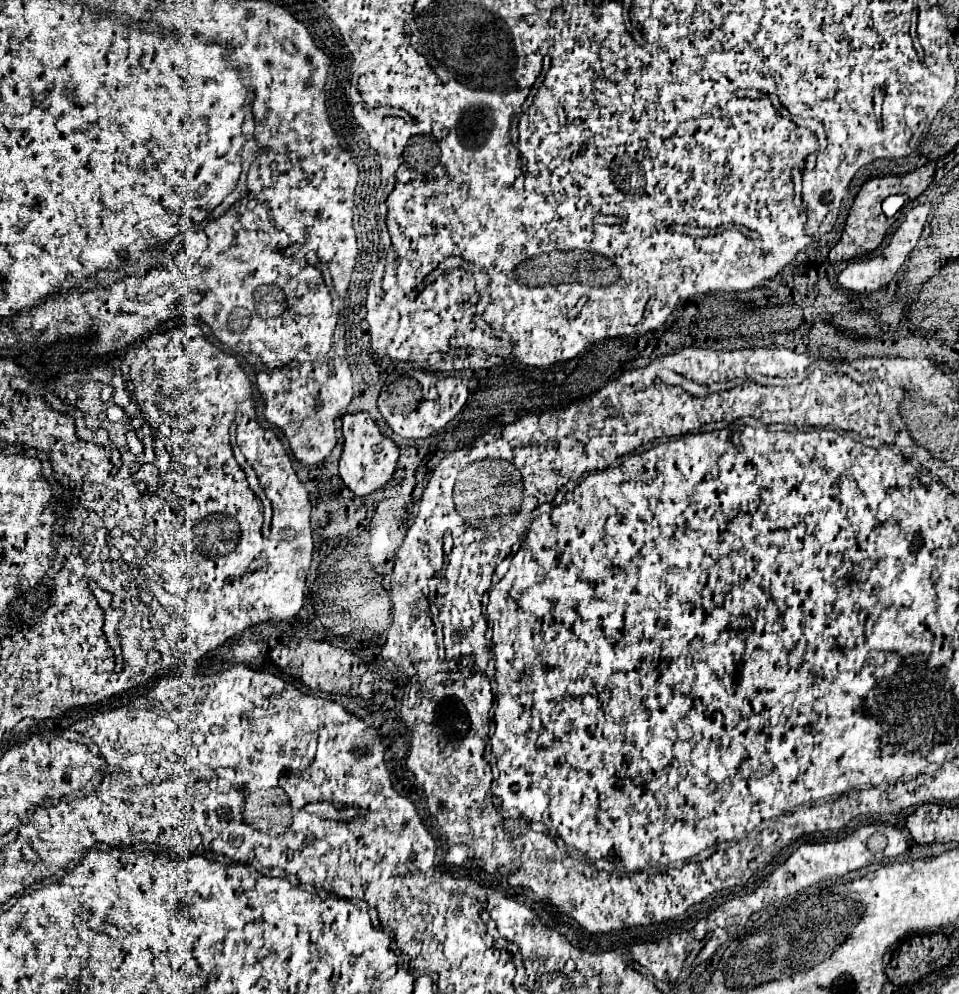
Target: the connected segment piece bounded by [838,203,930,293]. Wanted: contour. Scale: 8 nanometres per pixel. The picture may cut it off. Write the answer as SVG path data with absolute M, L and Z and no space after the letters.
M924 203L924 205L916 205L916 207L906 215L906 219L900 223L900 227L894 231L894 235L892 235L888 247L884 249L884 253L878 255L878 257L870 257L870 259L854 259L854 261L850 261L850 263L846 265L846 269L838 275L838 283L840 283L844 289L856 291L856 293L874 293L874 291L878 291L880 287L888 285L888 283L894 279L894 275L898 273L898 269L902 267L902 263L906 261L908 253L914 249L916 241L920 239L920 233L922 233L922 227L924 227L926 219L928 219L928 213L930 213L930 205L926 205L926 203Z

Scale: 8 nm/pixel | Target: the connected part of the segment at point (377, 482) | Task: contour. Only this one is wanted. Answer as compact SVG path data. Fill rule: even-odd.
M346 413L342 417L342 433L344 433L344 451L340 457L340 479L348 489L358 497L368 497L380 491L394 475L398 461L398 447L392 439L384 437L378 425L372 421L368 413Z

